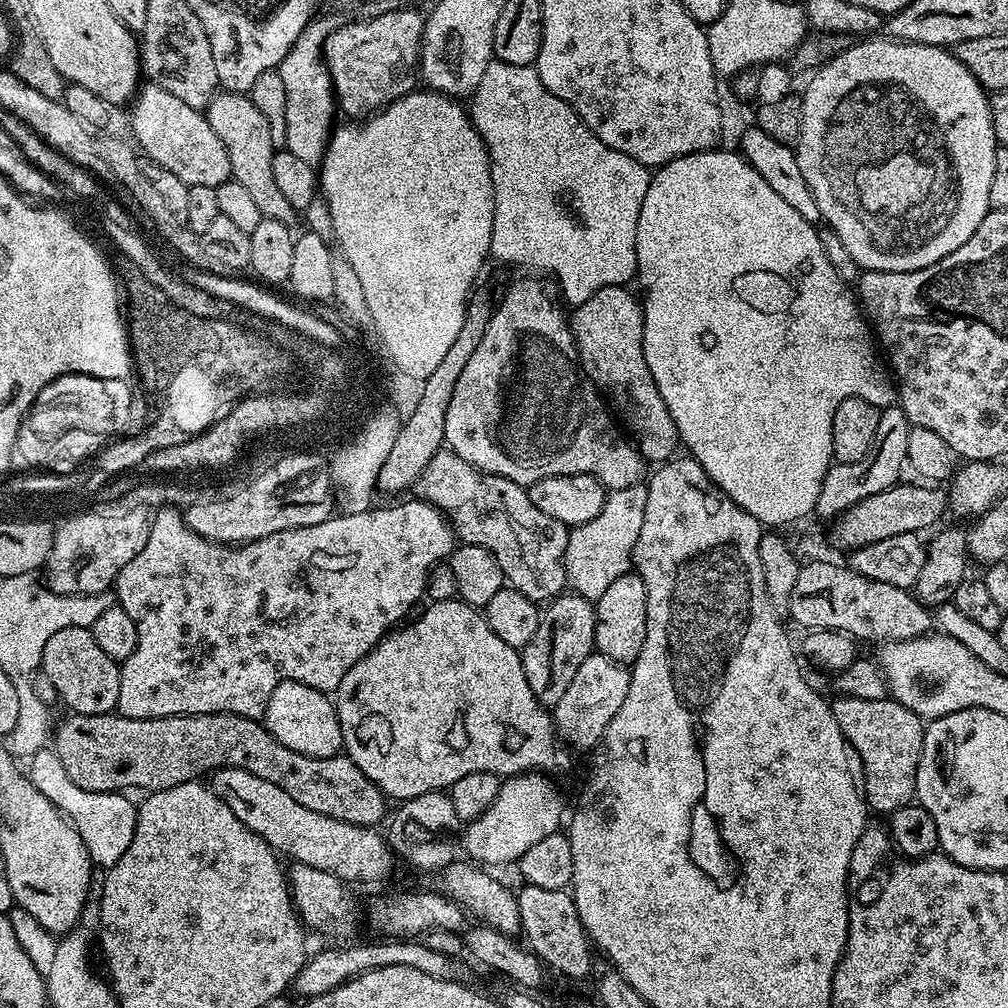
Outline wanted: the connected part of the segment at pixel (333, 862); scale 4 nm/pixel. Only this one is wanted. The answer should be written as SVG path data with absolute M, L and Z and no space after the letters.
M217 768L211 773L210 787L230 810L234 810L238 822L261 836L281 857L289 856L289 861L314 866L314 870L326 870L326 874L334 874L345 882L380 880L392 872L394 853L387 839L376 833L375 827L342 822L306 810L306 806L294 802L286 790L274 786L274 782L266 782L266 778L258 778L258 774L250 774L250 770Z

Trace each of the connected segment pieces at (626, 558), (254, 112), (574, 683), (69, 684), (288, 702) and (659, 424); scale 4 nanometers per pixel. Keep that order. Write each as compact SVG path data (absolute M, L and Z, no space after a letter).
M643 483L611 490L605 495L599 514L569 531L564 575L567 587L575 595L595 602L617 578L622 578L632 568L632 551L638 542L638 530L642 530L647 493Z
M220 90L209 102L206 115L210 130L214 130L214 134L218 134L218 139L222 141L222 146L226 146L226 154L232 167L231 179L242 182L242 186L251 194L266 220L277 220L291 225L292 219L297 219L298 213L294 206L290 206L290 202L286 202L278 185L274 183L271 165L278 150L270 139L270 126L266 123L265 116L258 111L258 106L254 106L252 99L243 92Z
M593 654L578 666L578 674L570 681L570 686L562 698L558 698L554 709L554 723L557 733L564 736L576 748L591 750L602 738L606 726L610 726L610 718L618 714L622 702L626 702L626 690L630 690L631 671L625 665L614 662L610 658Z
M70 626L66 630L58 630L58 634L53 634L46 642L42 650L42 676L48 679L48 684L60 695L62 703L68 707L69 713L78 716L107 716L117 711L118 686L120 685L120 664L110 658L110 654L105 654L98 647L98 642L94 642L94 634L91 628L79 628Z
M283 680L271 692L262 722L272 737L284 746L308 757L326 758L343 749L341 724L331 697L314 687L293 680Z
M606 286L598 290L586 302L575 305L571 309L570 327L584 372L592 379L592 383L600 389L601 393L610 398L615 415L619 417L622 424L622 419L624 419L623 427L627 435L634 441L640 455L644 457L645 461L652 463L653 460L653 465L659 466L677 455L676 448L681 447L680 435L674 426L674 418L670 418L670 410L666 410L666 402L662 402L662 394L658 394L658 386L654 386L654 374L650 374L650 366L646 366L644 309L637 293L635 296L634 293L627 292L628 290L624 286Z

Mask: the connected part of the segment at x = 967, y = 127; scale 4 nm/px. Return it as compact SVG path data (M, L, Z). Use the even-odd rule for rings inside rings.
M864 38L853 46L845 47L843 52L823 61L811 73L812 81L805 83L802 89L802 134L795 144L798 166L802 169L802 178L806 178L806 186L810 186L810 194L814 194L814 202L818 202L818 210L823 223L842 238L842 246L850 250L850 258L859 264L861 269L869 272L909 272L922 270L931 264L937 264L942 258L954 254L974 230L989 214L990 182L994 179L994 158L997 142L992 125L992 105L989 93L962 66L955 51L948 48L935 48L921 44L904 44L901 40L883 38Z

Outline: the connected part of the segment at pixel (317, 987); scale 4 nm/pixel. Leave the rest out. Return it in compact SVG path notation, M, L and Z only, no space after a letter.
M379 938L373 944L352 944L349 948L328 948L325 952L309 955L304 961L302 970L296 975L294 992L300 998L321 996L338 985L352 980L355 976L376 970L382 966L414 966L414 970L422 970L422 974L430 974L439 980L463 981L464 960L446 954L434 954L430 946L416 938Z

